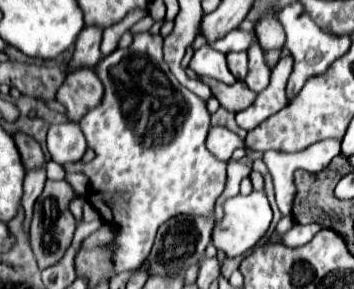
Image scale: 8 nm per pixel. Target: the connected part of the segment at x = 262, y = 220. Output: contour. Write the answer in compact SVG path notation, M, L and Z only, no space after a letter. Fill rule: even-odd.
M253 190L247 196L237 194L235 198L229 198L223 204L223 210L225 210L225 216L223 216L221 224L213 228L213 244L219 250L223 250L227 256L239 256L245 250L253 248L267 234L267 230L269 230L269 224L271 224L271 206L269 206L267 196L265 196L263 190L259 190L259 192Z

